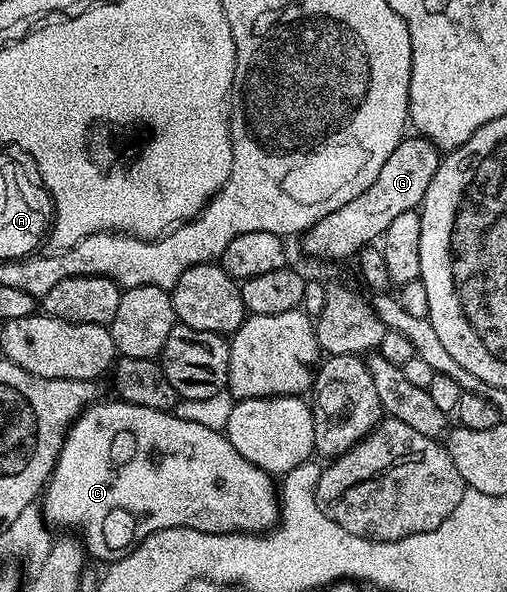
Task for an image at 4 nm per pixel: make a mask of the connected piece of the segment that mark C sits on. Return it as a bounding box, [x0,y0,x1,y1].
[43,399,281,555]

